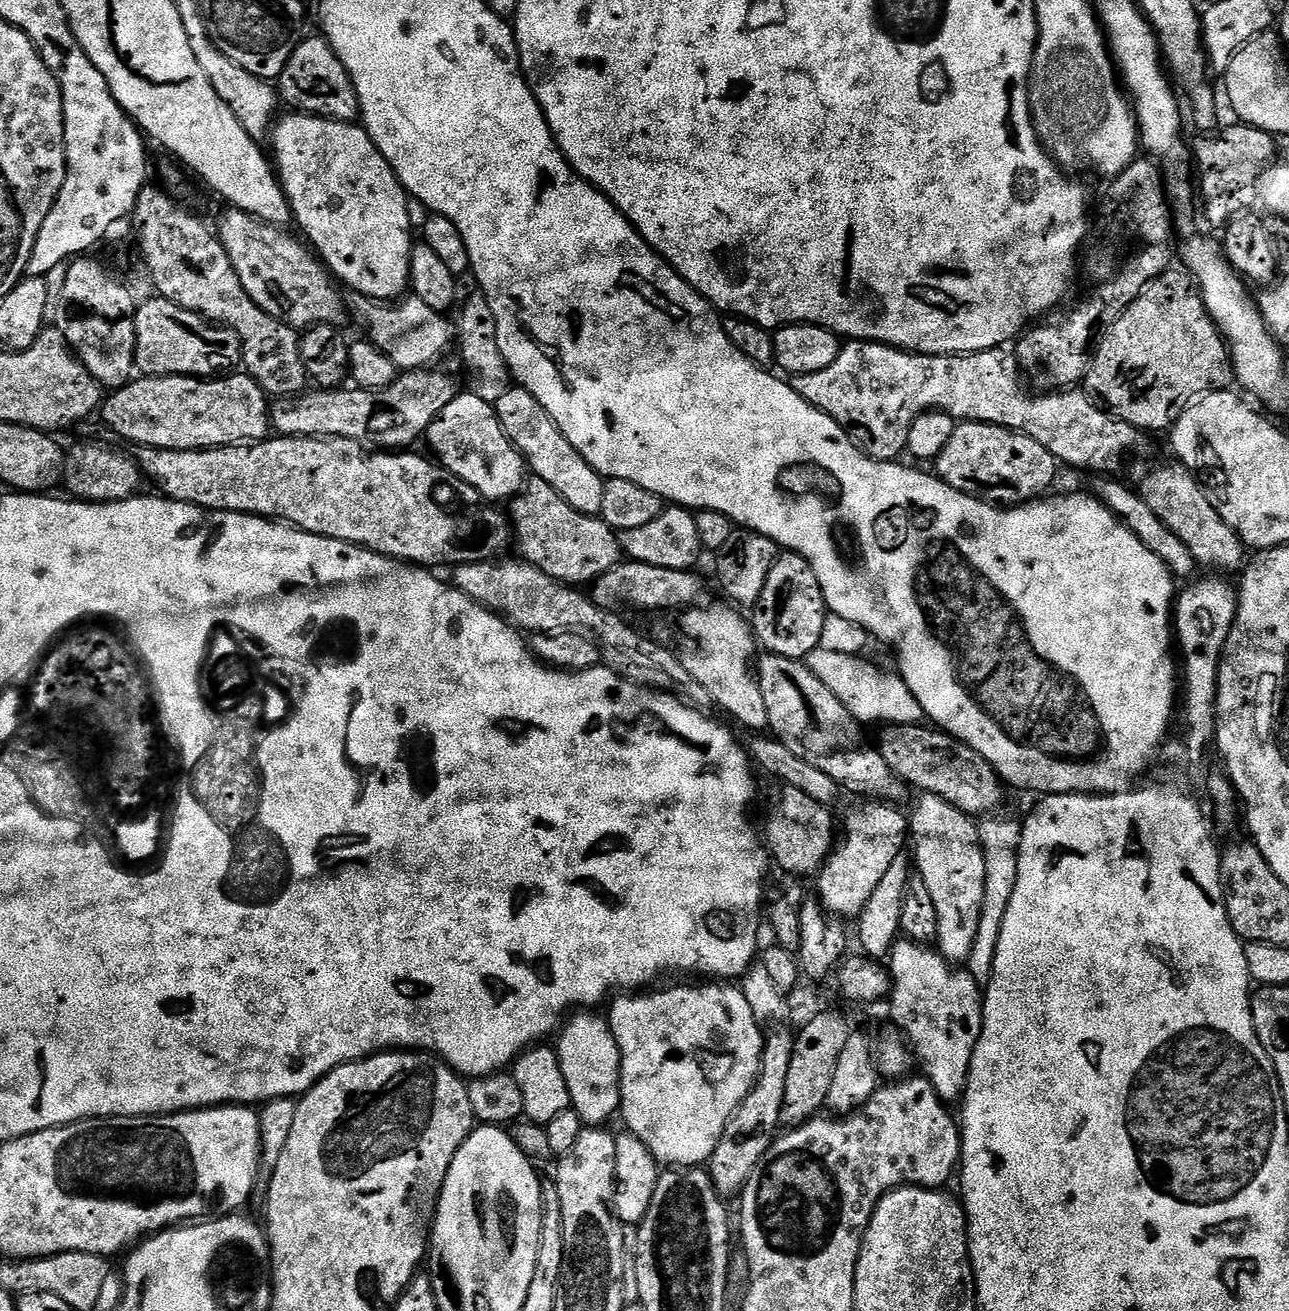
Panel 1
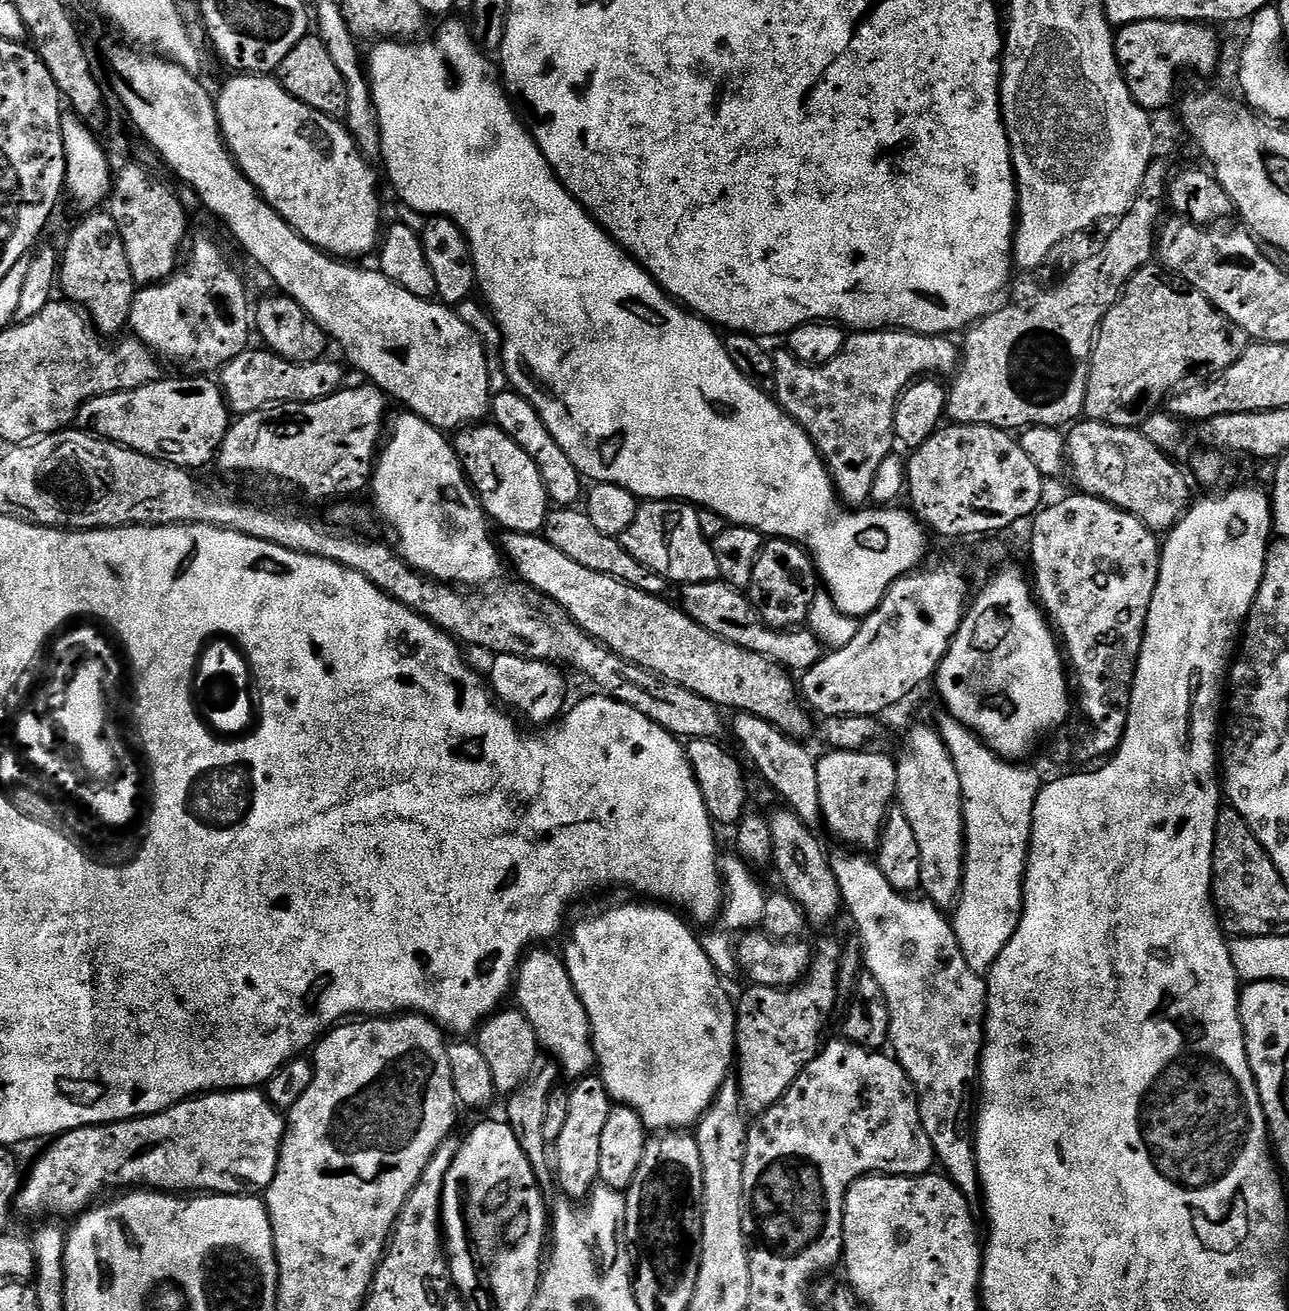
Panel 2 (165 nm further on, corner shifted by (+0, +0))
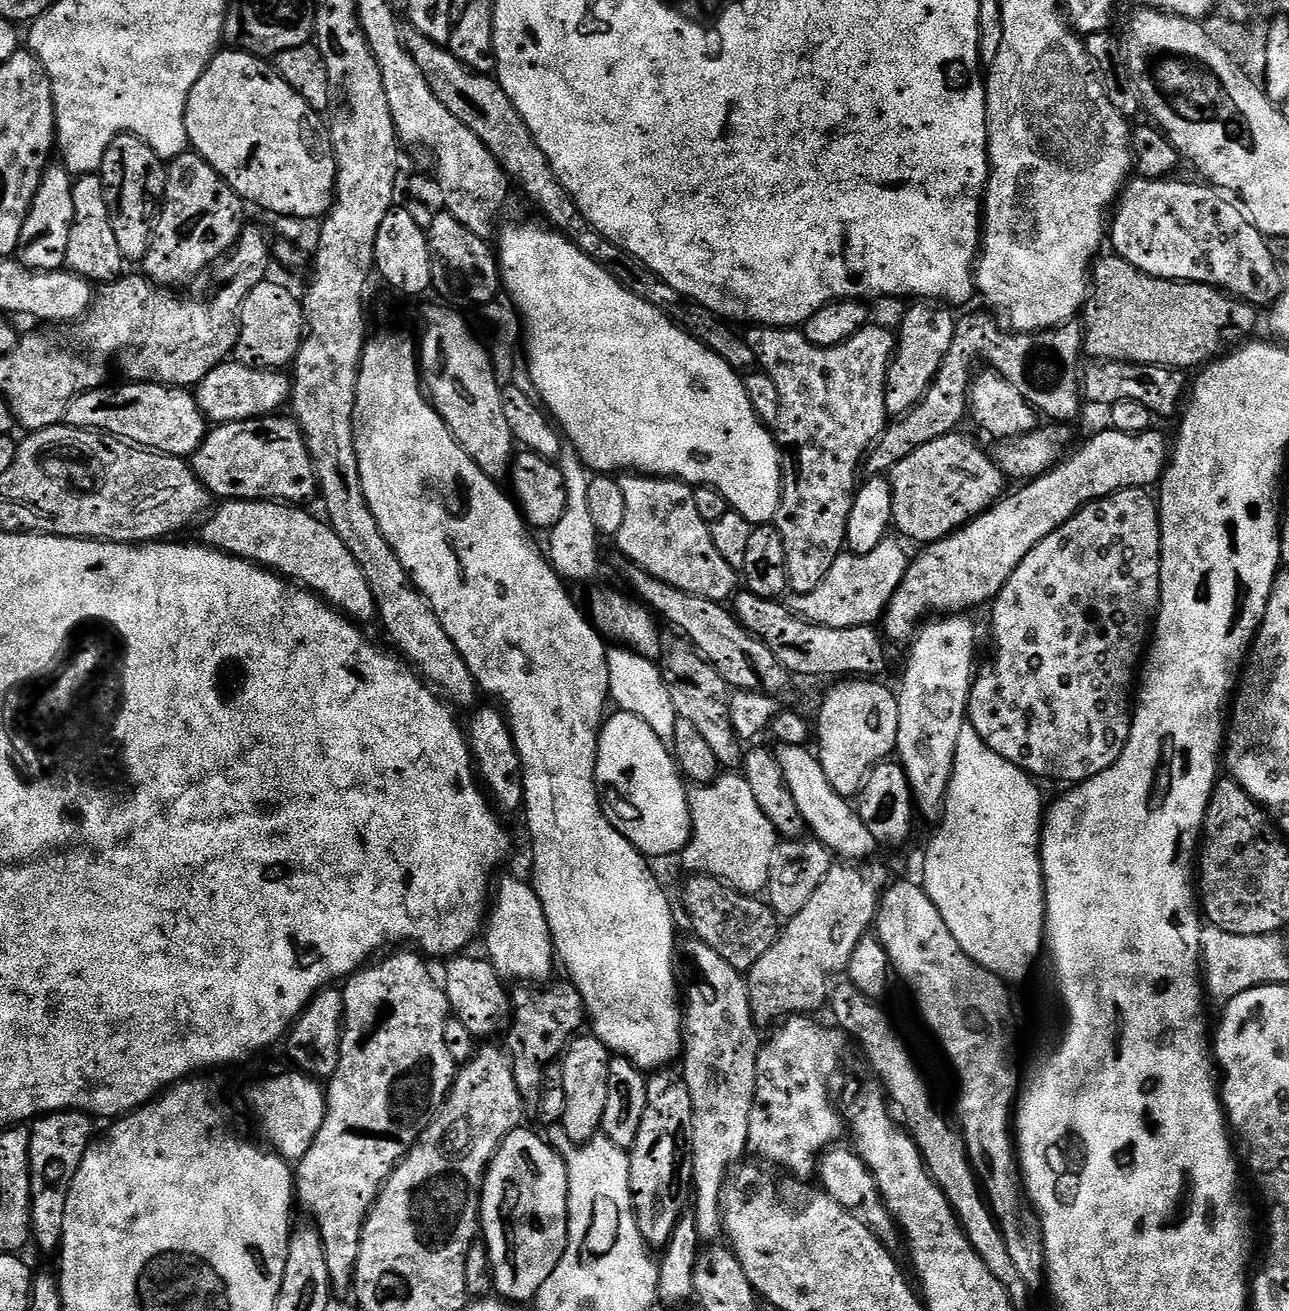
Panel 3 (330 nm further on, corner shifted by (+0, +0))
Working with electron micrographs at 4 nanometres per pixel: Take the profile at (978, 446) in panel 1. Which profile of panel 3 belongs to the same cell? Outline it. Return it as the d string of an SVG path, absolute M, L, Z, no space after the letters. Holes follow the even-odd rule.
M954 431L949 436L934 438L934 442L926 442L910 458L902 458L890 473L895 531L900 531L901 537L917 540L920 546L952 535L1005 495L1006 477L1000 467L970 437L960 435Z

